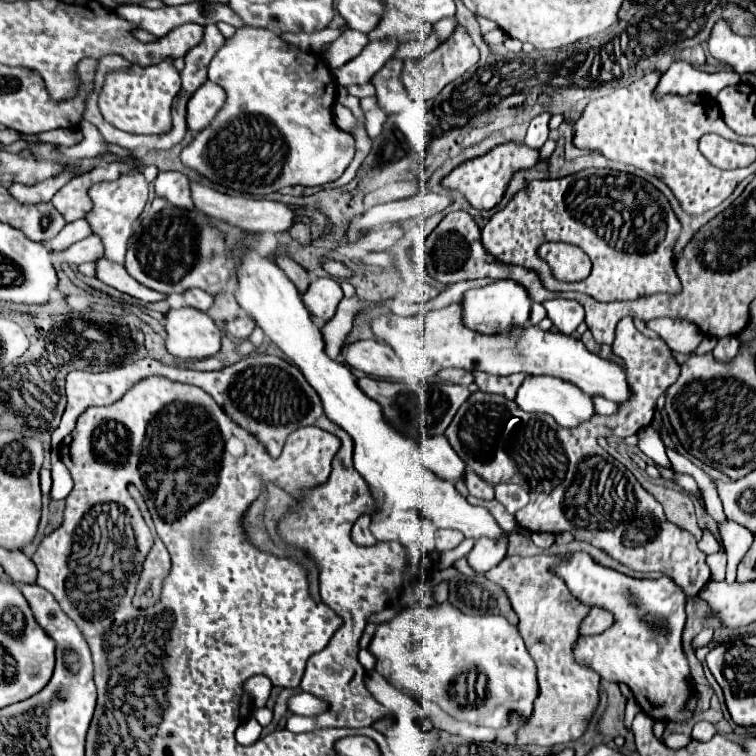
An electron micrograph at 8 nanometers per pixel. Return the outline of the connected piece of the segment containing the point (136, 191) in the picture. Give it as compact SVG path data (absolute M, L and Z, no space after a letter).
M141 172L125 174L123 178L115 182L97 182L93 184L93 210L85 216L87 222L93 228L93 234L97 234L103 242L105 256L111 256L111 262L123 264L127 240L133 232L133 222L143 212L149 196L149 186L145 176Z

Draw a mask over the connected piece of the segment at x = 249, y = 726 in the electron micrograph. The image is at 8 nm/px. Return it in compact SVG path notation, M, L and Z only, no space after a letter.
M251 716L249 720L245 720L239 728L237 728L237 742L239 744L243 744L243 746L251 746L251 744L255 744L257 740L259 740L259 736L261 736L261 724Z

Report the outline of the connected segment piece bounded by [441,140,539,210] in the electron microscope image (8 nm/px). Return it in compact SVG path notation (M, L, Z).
M511 140L511 142L497 144L495 148L491 148L491 150L489 150L487 154L483 154L483 156L465 160L463 164L459 164L457 168L453 168L453 170L441 180L441 186L447 188L447 190L461 192L473 208L493 210L493 208L503 200L503 194L505 194L505 190L507 190L511 178L513 178L519 170L533 168L537 162L539 162L539 152L537 152L537 150L525 146L525 142L515 142L515 140Z

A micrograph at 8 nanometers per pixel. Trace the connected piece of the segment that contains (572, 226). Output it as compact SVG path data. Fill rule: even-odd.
M589 168L565 178L557 178L557 180L533 180L529 182L529 186L525 190L521 190L519 194L513 196L513 200L499 210L497 214L491 216L491 220L485 224L485 228L481 230L481 240L483 246L487 250L487 254L491 254L495 260L505 262L505 264L515 264L515 266L523 266L531 272L535 272L541 280L541 284L551 290L551 292L565 292L565 290L577 290L583 294L593 296L595 300L601 302L611 302L611 300L637 300L641 296L651 296L657 292L669 292L675 294L681 290L681 280L675 272L675 254L673 246L677 242L681 234L681 222L677 220L669 200L647 180L627 174L627 172L617 172L611 168ZM605 216L613 218L613 222L619 222L619 218L637 218L637 232L645 230L645 236L651 234L651 238L655 240L639 240L639 234L627 234L627 230L621 228L611 228L609 224L601 224L597 230L592 228L595 222L605 222ZM545 242L565 242L577 245L593 262L593 270L591 274L581 280L581 282L573 282L573 284L565 284L565 282L555 282L551 278L551 274L547 270L543 270L543 262L539 262L539 256L535 256L535 250L539 244Z

